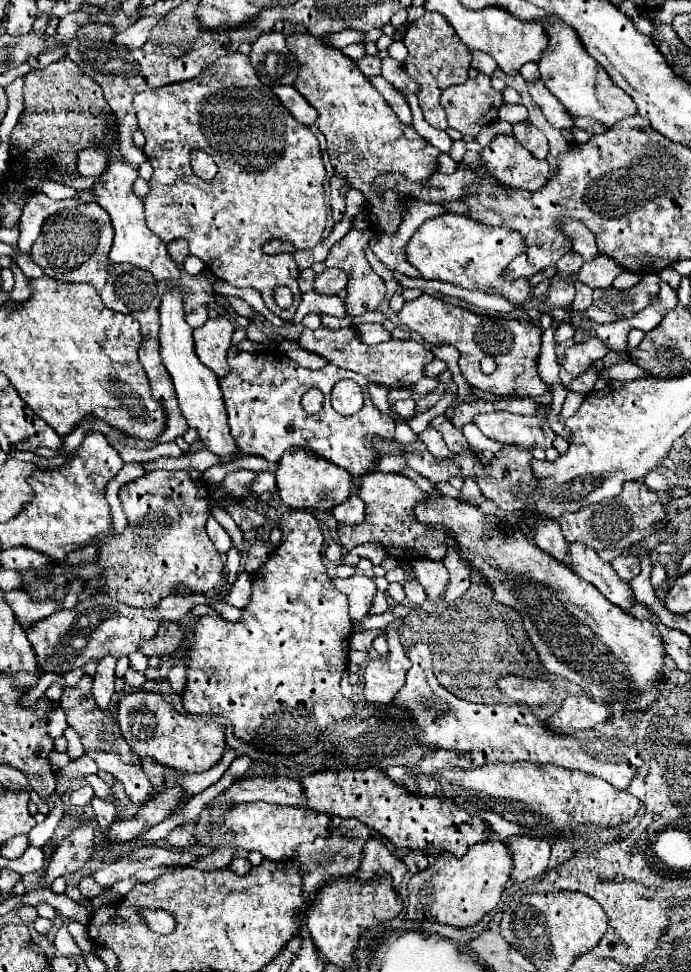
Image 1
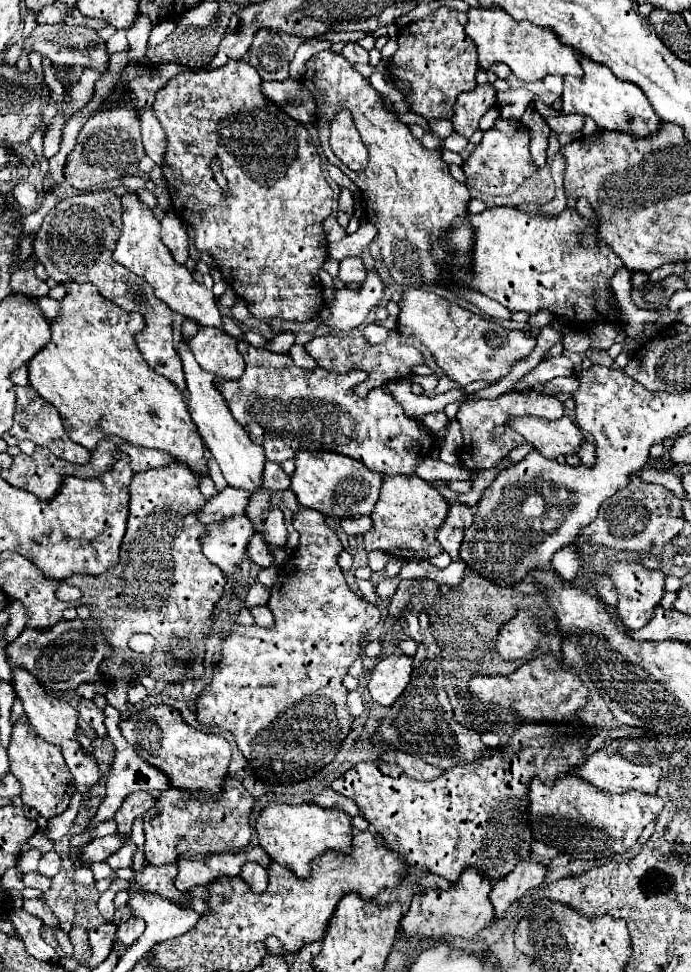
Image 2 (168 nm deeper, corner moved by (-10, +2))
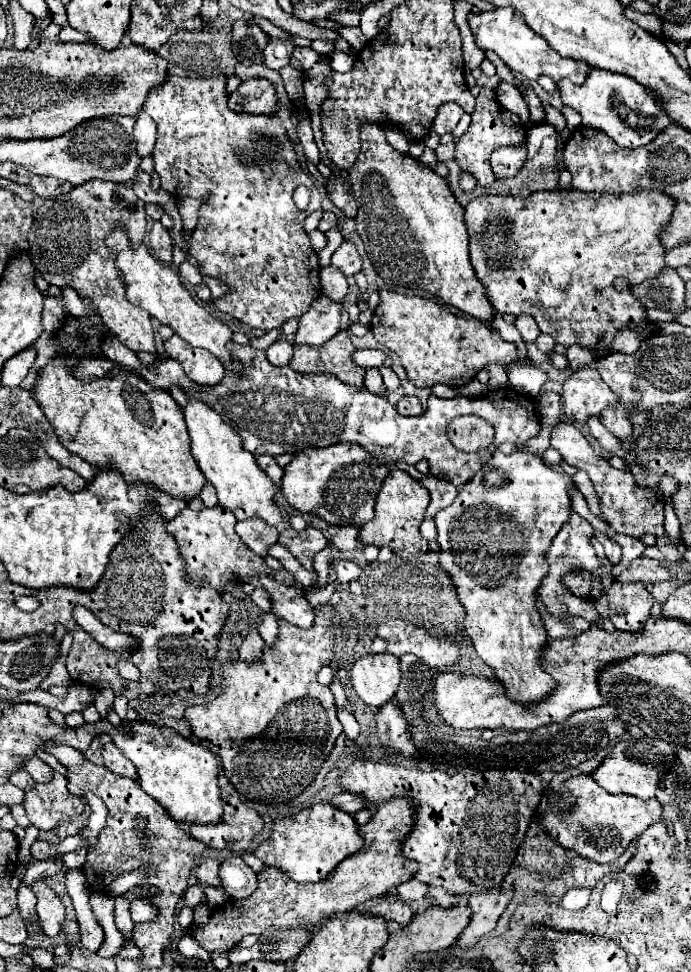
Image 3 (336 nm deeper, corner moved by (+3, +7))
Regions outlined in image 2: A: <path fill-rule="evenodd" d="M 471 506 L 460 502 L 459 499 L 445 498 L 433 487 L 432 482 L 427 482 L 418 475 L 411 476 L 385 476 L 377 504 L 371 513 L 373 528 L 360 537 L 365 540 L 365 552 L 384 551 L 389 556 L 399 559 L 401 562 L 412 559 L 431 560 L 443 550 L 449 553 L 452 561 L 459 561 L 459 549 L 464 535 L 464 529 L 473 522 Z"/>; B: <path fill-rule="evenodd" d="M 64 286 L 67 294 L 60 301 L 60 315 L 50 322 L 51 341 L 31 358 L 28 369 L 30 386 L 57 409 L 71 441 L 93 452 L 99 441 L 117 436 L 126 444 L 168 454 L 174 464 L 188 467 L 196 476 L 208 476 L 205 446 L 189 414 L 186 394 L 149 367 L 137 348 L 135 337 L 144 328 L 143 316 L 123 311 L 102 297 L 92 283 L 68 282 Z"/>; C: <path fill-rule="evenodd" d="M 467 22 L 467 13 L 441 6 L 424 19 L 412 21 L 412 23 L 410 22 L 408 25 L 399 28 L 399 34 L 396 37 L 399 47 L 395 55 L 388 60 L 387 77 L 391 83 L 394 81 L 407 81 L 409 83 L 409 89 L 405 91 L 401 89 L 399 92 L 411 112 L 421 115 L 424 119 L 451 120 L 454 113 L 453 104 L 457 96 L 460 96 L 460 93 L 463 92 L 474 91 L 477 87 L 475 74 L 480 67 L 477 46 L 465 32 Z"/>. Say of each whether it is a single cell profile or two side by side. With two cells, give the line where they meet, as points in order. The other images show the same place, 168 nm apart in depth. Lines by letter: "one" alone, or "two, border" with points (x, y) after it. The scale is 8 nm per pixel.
A: two, border (448, 500), (448, 510), (435, 534), (436, 541), (444, 549)
B: one
C: one

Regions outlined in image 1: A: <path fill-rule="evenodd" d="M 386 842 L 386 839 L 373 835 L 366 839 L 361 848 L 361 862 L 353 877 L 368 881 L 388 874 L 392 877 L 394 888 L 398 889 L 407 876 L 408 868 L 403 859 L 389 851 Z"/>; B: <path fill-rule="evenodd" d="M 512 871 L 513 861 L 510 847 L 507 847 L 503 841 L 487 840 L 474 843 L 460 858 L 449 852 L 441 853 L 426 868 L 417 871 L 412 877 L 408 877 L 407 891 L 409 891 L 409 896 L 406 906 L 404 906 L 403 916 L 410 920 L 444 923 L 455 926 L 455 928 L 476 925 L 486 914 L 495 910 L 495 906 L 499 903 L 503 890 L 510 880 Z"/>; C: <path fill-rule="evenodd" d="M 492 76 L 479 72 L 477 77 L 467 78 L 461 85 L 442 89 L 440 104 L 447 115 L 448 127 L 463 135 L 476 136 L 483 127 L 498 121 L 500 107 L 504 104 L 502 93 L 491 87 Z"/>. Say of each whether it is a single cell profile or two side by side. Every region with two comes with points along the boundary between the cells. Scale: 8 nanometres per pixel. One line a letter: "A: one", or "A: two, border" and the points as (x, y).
A: one
B: one
C: one

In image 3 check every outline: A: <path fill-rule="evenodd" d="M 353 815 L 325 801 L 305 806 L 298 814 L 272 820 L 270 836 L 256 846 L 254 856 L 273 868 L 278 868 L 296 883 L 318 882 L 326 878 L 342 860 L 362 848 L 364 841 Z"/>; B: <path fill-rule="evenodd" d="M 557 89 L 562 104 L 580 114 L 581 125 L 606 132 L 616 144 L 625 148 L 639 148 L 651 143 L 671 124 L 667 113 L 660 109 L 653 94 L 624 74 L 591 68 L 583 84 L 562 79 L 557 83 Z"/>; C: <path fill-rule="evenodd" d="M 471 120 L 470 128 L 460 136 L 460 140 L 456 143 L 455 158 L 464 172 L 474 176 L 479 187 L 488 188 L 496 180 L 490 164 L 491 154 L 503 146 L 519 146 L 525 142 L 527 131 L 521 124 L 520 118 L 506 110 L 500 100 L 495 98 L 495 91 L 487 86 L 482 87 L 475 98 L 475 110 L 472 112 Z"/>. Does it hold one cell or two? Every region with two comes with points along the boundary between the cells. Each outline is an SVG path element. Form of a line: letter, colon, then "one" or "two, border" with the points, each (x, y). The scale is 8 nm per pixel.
A: one
B: one
C: one

